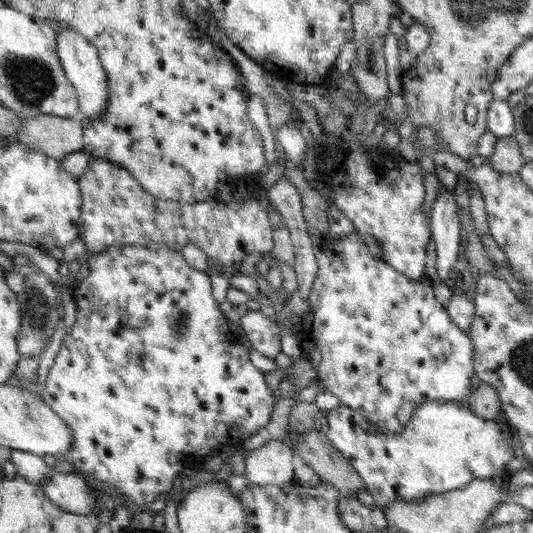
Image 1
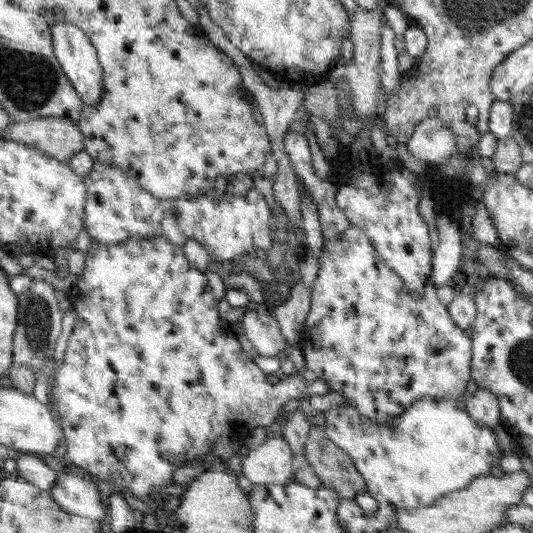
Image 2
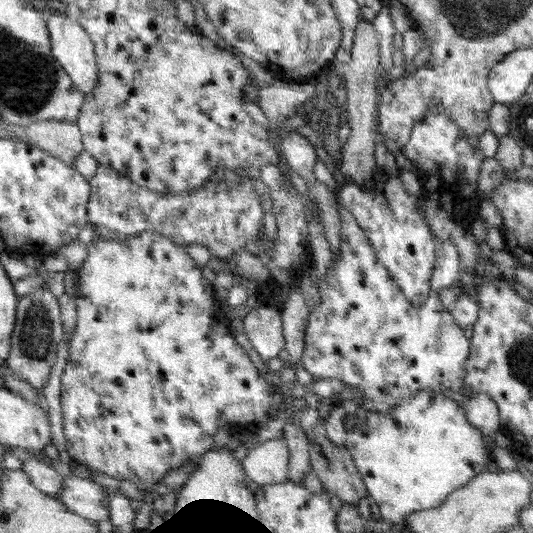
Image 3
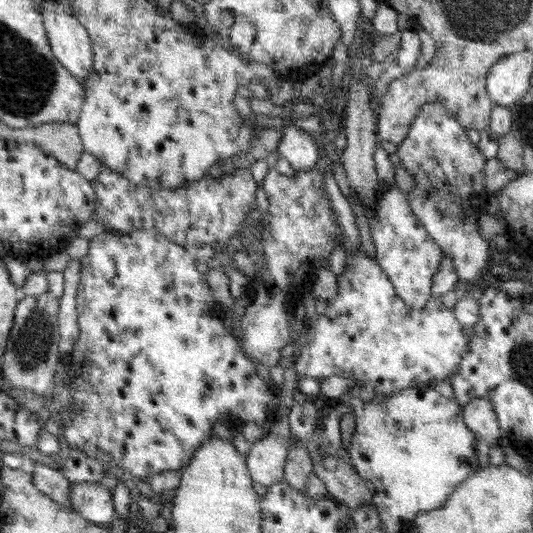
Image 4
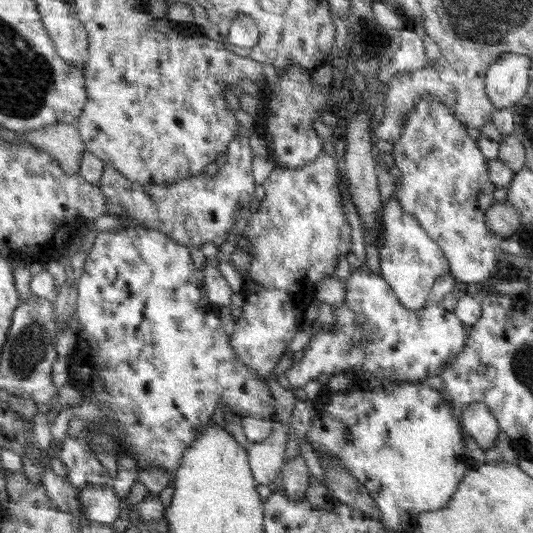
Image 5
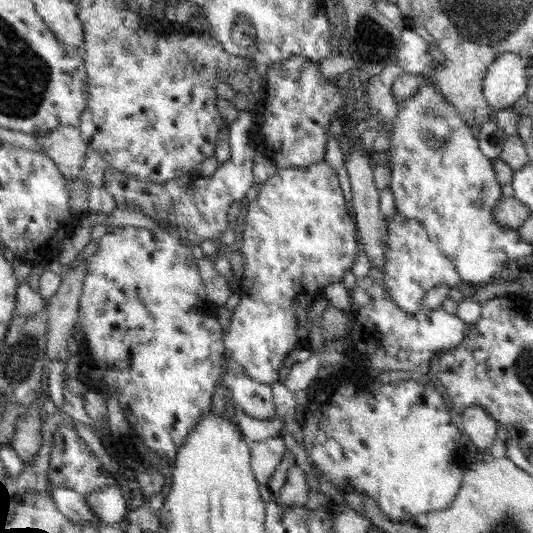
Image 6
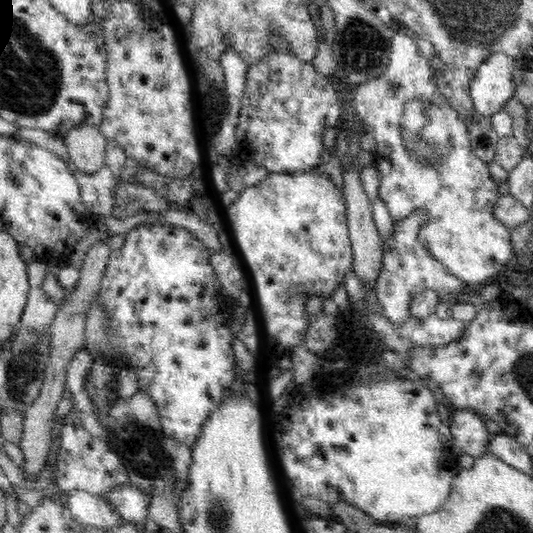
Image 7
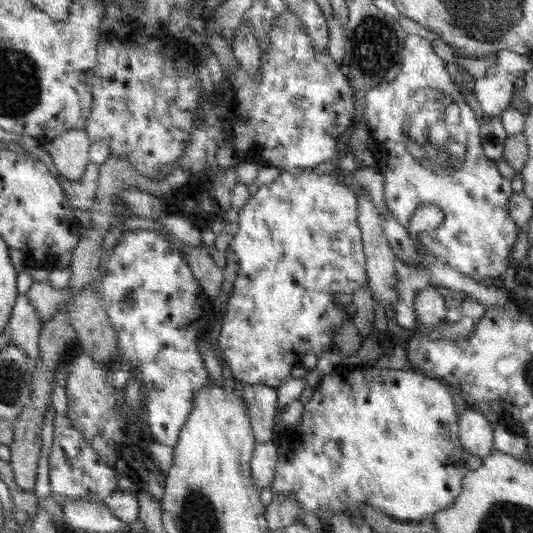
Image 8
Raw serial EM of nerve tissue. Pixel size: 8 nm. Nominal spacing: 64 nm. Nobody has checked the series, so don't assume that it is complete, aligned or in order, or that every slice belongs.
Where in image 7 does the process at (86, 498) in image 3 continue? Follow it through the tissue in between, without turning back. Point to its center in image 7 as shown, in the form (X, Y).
(129, 503)

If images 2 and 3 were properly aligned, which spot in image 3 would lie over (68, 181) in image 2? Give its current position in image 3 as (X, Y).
(68, 181)

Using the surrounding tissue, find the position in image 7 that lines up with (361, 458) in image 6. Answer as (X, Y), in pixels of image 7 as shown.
(342, 463)

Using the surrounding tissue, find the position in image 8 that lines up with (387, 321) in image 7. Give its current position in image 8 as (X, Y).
(399, 318)

